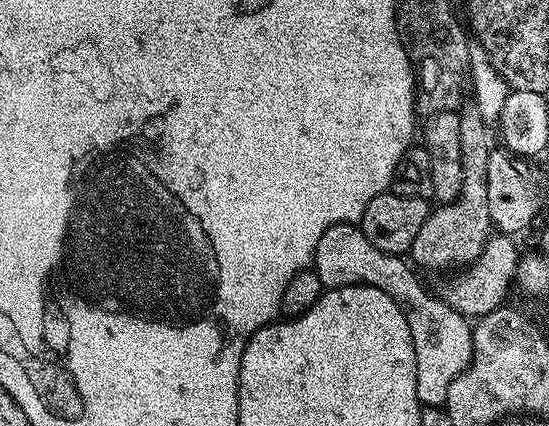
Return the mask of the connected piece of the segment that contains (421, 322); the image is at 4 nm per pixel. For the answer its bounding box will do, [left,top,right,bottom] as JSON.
[315,224,473,405]

